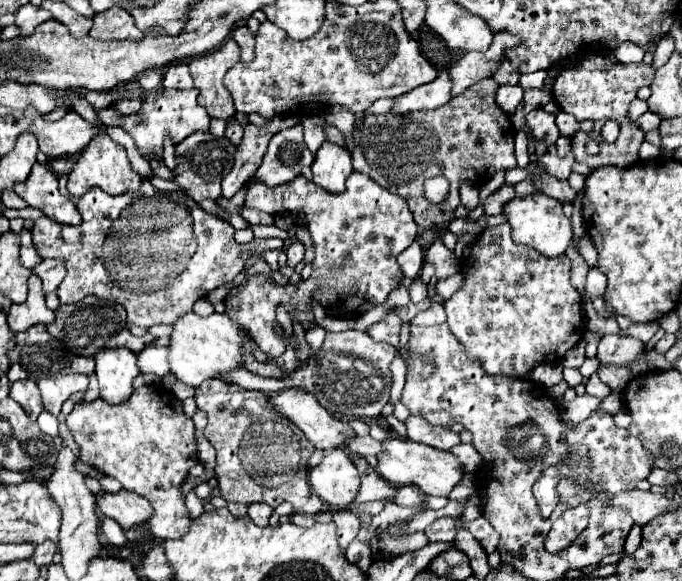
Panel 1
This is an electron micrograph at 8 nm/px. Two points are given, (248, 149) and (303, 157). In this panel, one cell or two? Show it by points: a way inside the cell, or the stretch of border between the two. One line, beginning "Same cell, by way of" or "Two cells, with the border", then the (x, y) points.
Two cells, with the border (254, 175), (262, 164), (271, 138), (274, 138), (277, 132), (294, 128), (297, 124), (301, 123)

